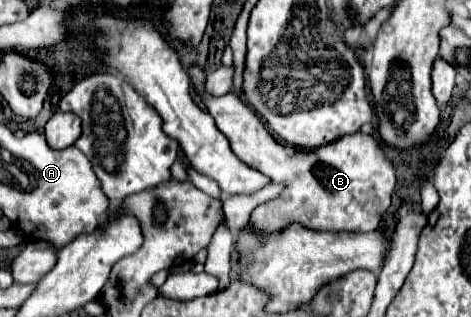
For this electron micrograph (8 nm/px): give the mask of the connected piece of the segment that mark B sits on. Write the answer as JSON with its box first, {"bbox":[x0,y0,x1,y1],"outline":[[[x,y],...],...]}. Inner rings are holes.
{"bbox":[189,66,395,230],"outline":[[[193,66],[189,72],[197,92],[203,96],[209,114],[213,116],[217,128],[227,136],[227,140],[231,142],[231,150],[235,152],[235,156],[239,160],[243,160],[247,166],[263,172],[265,176],[271,178],[271,182],[281,182],[285,188],[283,192],[265,202],[259,204],[253,214],[253,226],[259,230],[275,230],[279,226],[285,226],[287,222],[303,222],[305,226],[311,228],[329,228],[329,230],[357,230],[357,228],[379,228],[387,208],[391,206],[391,190],[395,188],[395,170],[391,166],[391,162],[385,158],[384,145],[380,140],[375,140],[369,134],[363,132],[355,132],[355,134],[347,134],[343,138],[339,138],[337,142],[331,142],[327,146],[319,146],[315,150],[301,150],[301,148],[293,148],[293,146],[285,146],[279,144],[263,126],[263,122],[259,120],[259,116],[247,106],[243,104],[243,100],[235,94],[227,94],[221,98],[215,98],[211,94],[205,92],[203,88],[203,80],[205,74],[201,72],[199,66]]]}

